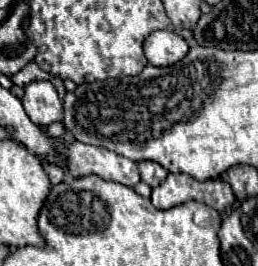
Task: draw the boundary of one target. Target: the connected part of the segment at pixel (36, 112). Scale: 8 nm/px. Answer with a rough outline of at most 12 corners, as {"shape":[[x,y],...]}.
{"shape":[[32,82],[22,98],[38,126],[62,120],[62,100],[46,82]]}

